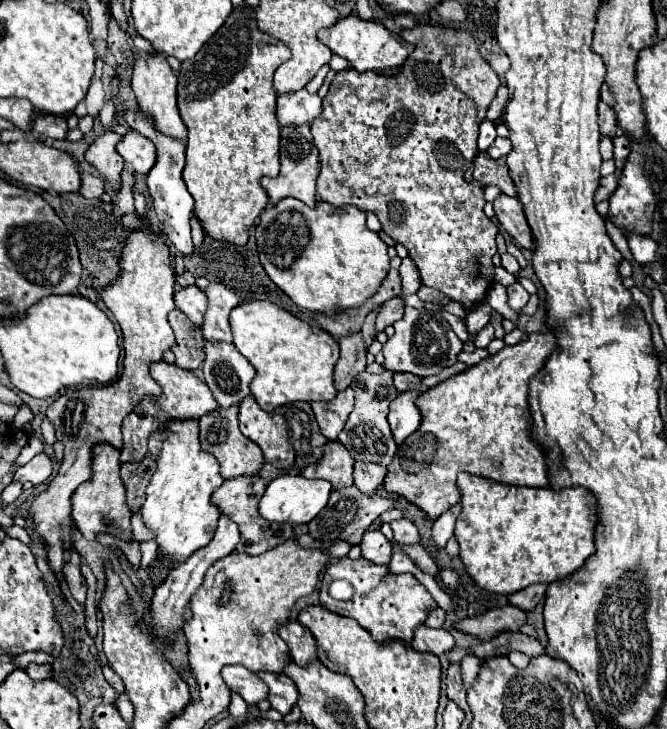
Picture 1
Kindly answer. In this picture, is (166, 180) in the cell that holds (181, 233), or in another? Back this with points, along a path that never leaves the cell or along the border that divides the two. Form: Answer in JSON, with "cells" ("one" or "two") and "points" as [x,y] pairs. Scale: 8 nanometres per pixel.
{"cells":"one","points":[[172,207]]}

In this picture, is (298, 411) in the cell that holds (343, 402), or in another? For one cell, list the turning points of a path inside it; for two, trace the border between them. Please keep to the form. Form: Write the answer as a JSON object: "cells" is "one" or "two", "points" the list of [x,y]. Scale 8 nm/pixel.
{"cells":"two","points":[[311,403],[313,412],[315,413],[315,418],[317,419],[318,425],[321,429],[321,434],[323,434],[325,438],[328,438],[328,441]]}

